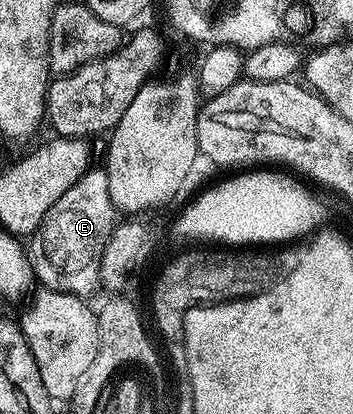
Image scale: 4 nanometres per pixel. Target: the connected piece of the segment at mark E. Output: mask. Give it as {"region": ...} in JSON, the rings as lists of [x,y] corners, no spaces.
{"region":[[[90,167],[47,210],[42,224],[28,241],[27,255],[34,277],[51,290],[89,298],[93,291],[98,291],[101,283],[101,259],[115,227],[113,216],[115,209],[109,189],[109,175],[104,167]]]}

